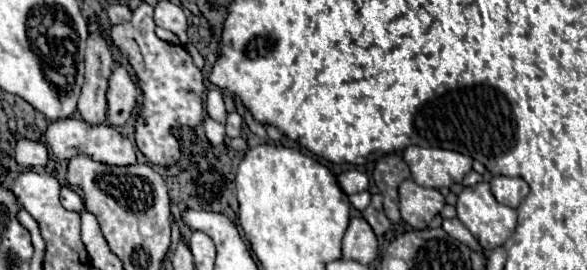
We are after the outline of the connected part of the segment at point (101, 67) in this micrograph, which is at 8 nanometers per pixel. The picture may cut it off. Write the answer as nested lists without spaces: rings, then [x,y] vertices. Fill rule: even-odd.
[[[91,23],[85,51],[85,83],[79,97],[79,113],[89,125],[101,125],[105,121],[105,93],[111,67],[113,59],[109,53],[109,45],[103,37],[103,27],[99,23]]]

